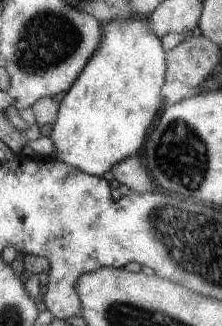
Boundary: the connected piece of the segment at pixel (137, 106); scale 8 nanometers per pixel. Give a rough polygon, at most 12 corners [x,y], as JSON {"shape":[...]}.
{"shape":[[149,18],[101,24],[49,160],[103,177],[164,102]]}

